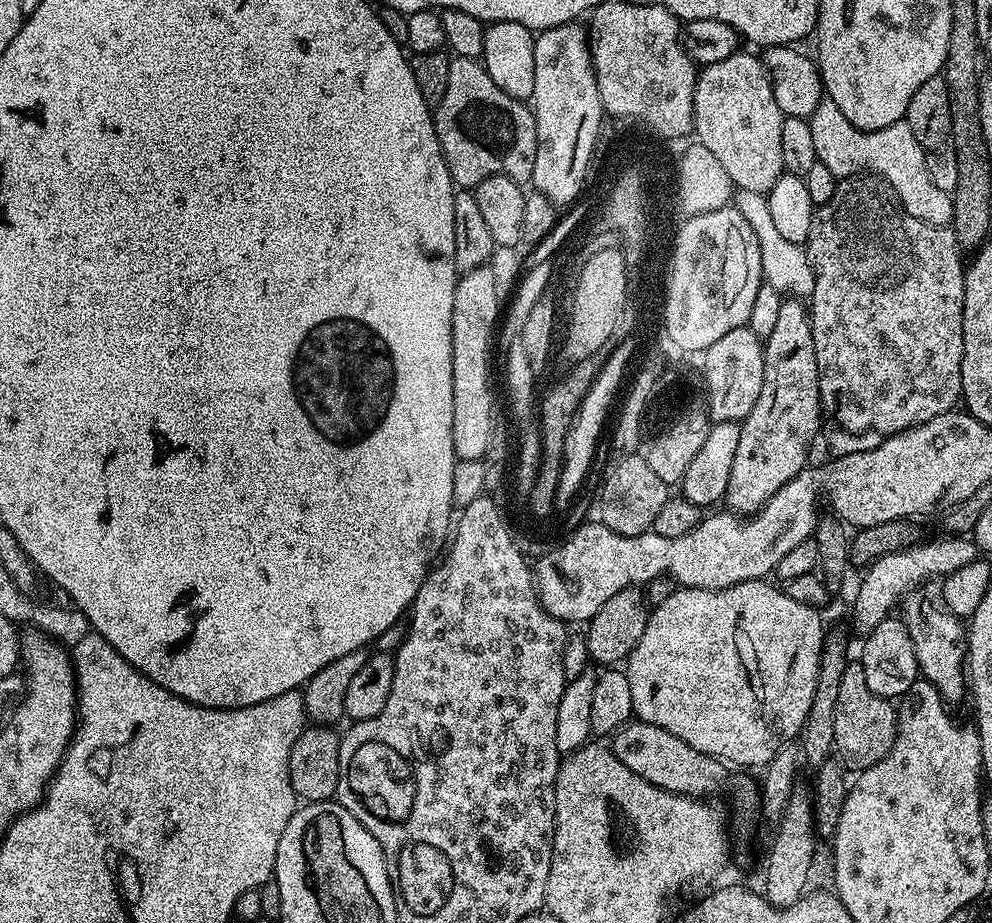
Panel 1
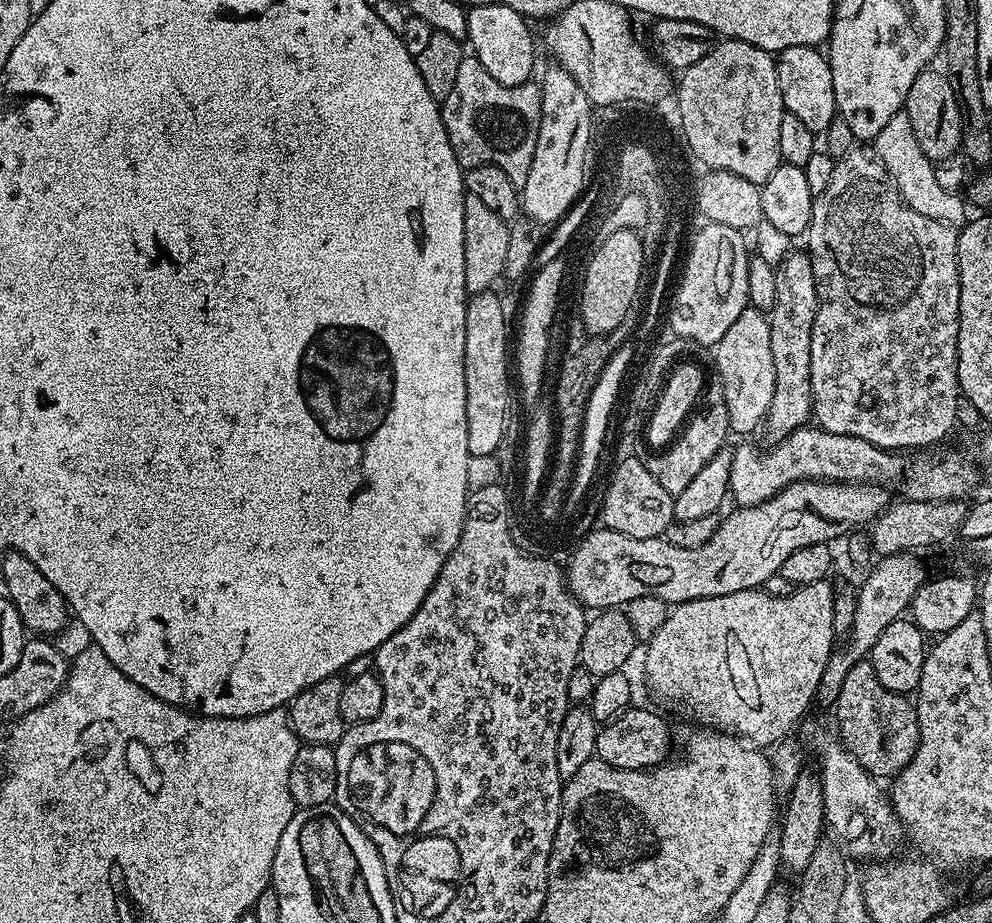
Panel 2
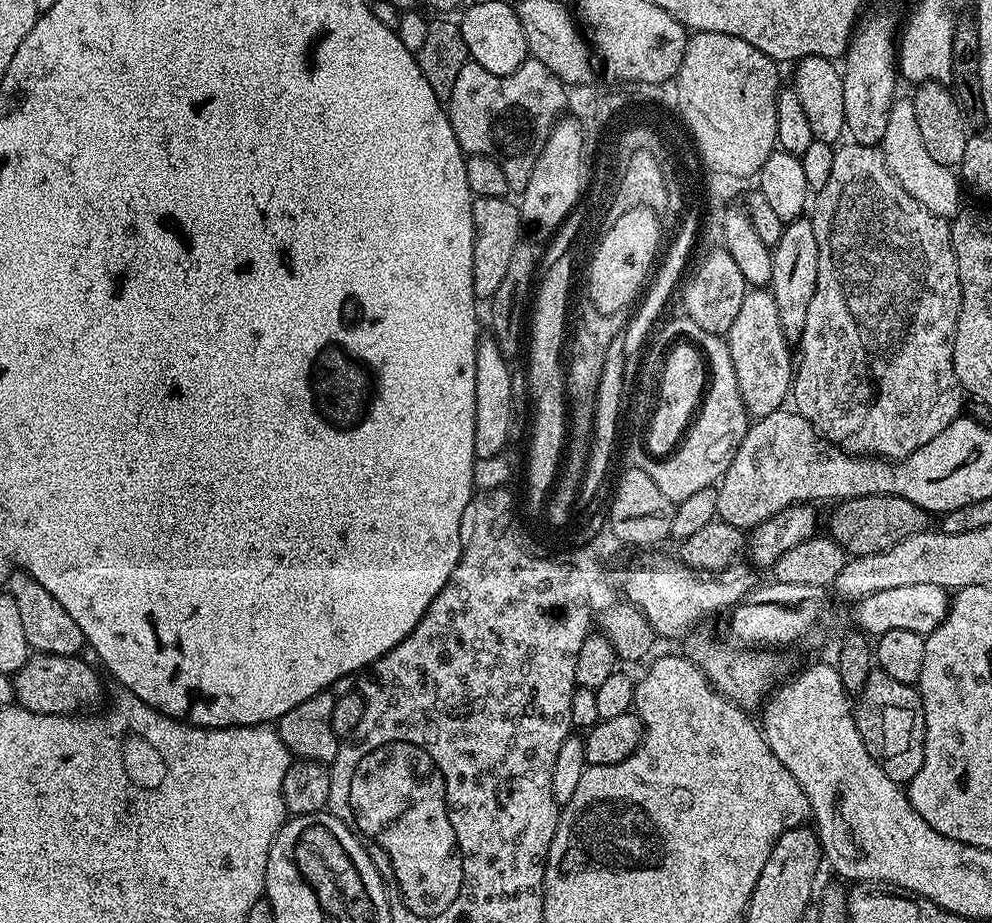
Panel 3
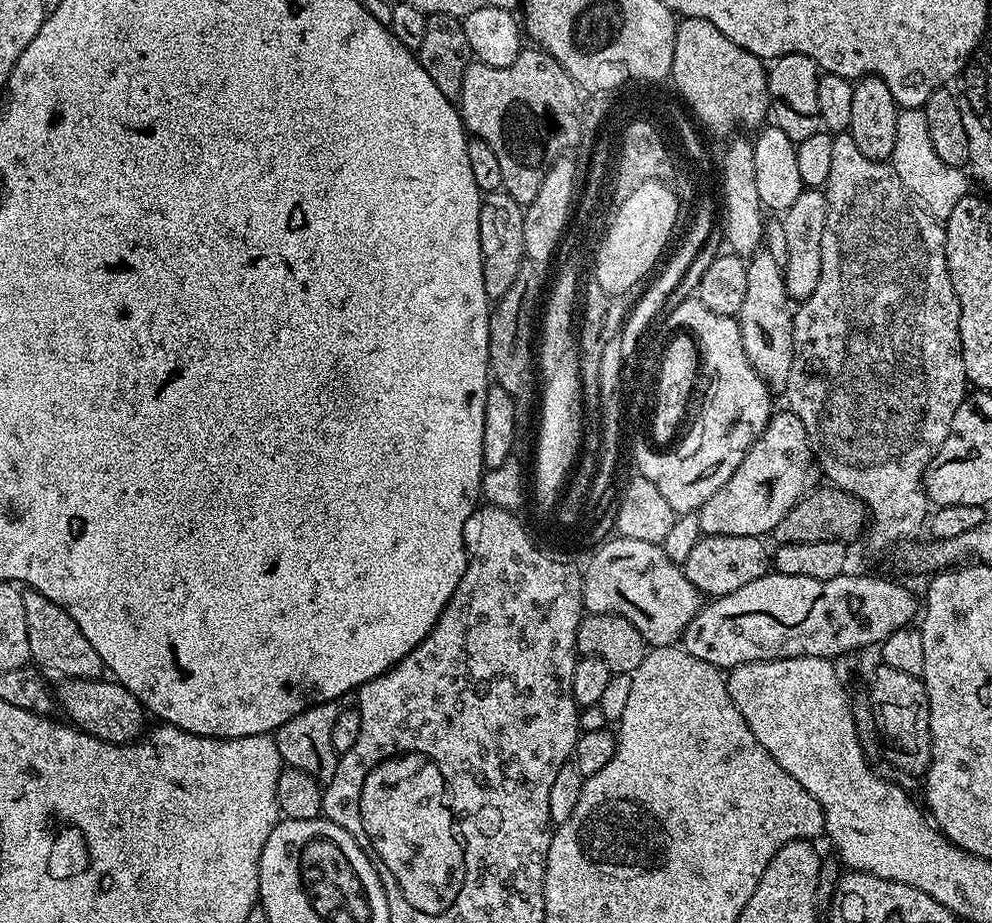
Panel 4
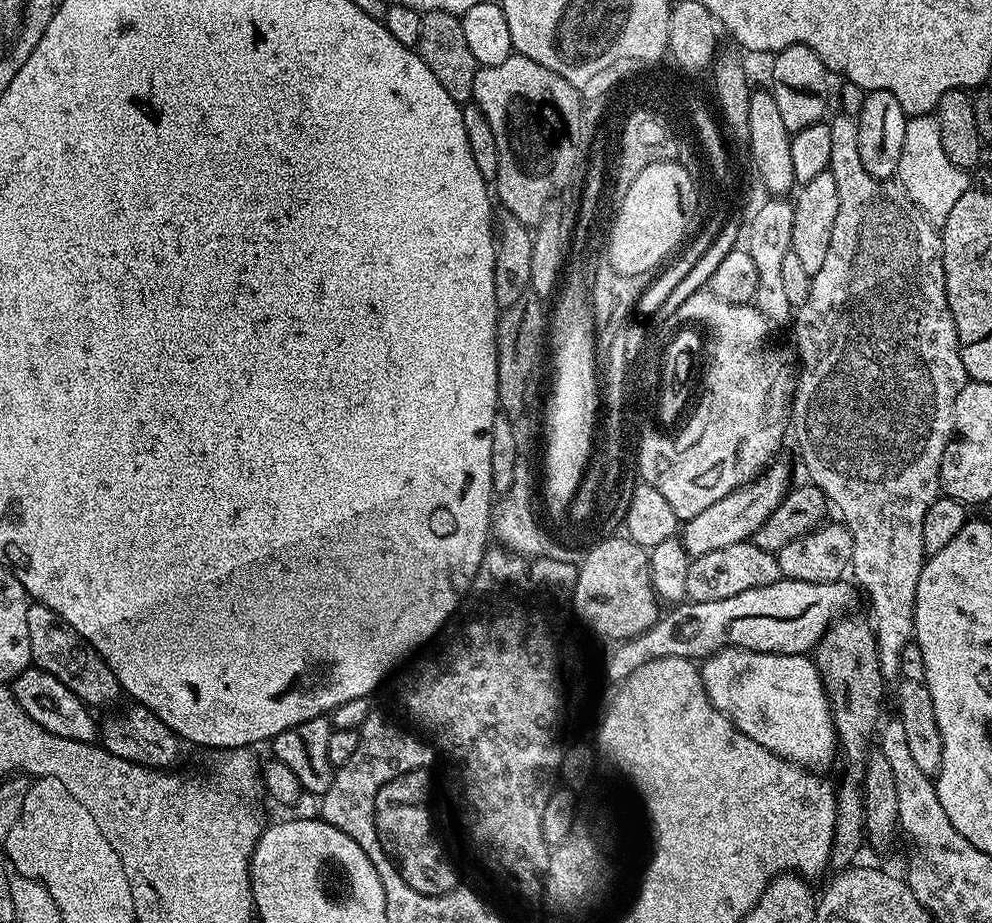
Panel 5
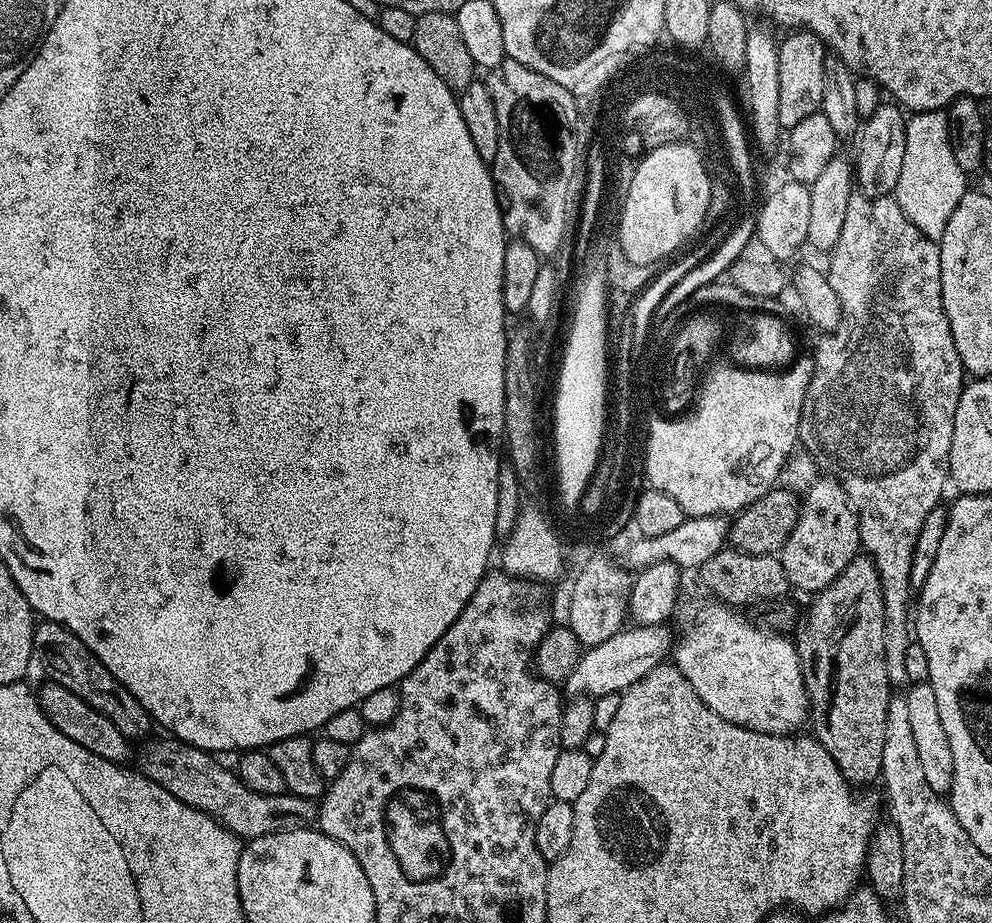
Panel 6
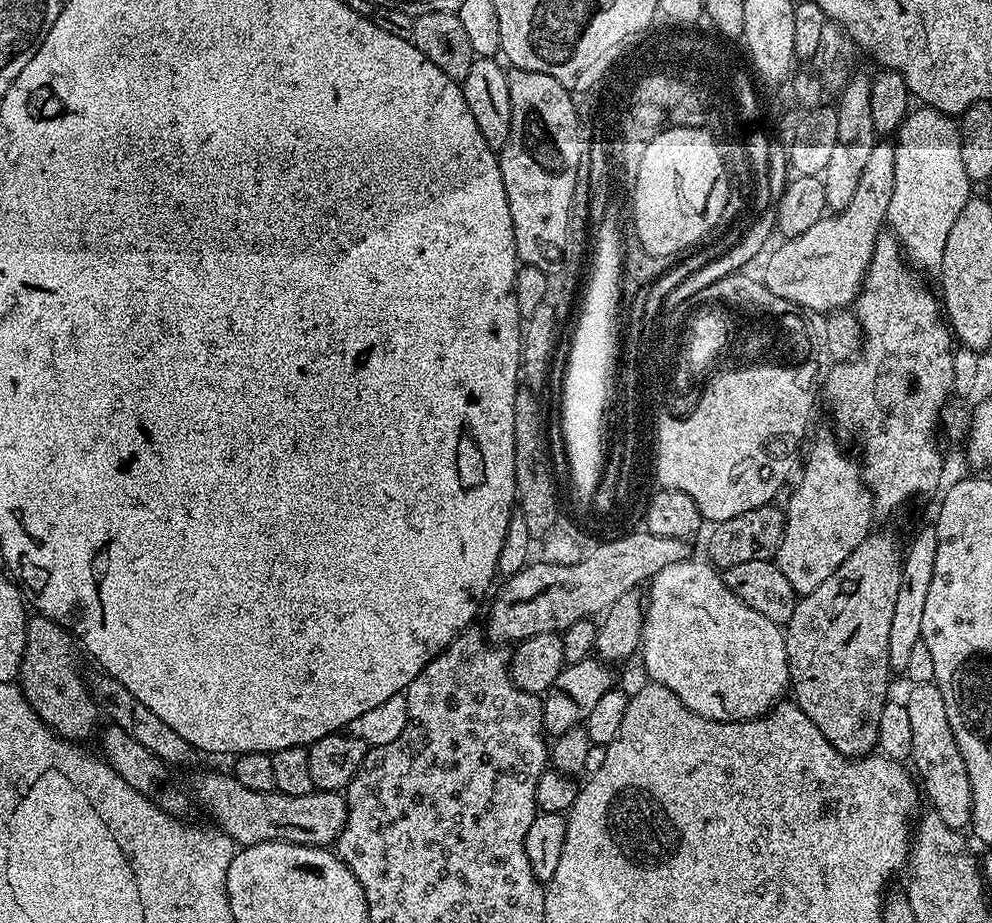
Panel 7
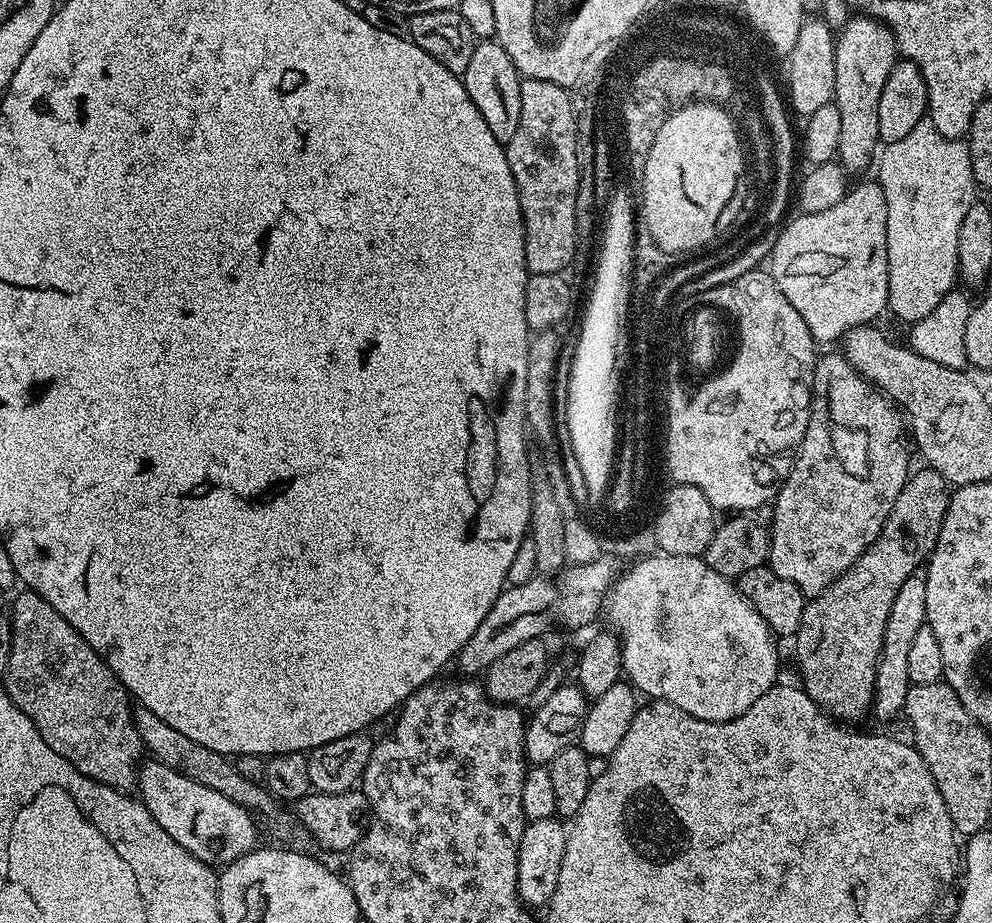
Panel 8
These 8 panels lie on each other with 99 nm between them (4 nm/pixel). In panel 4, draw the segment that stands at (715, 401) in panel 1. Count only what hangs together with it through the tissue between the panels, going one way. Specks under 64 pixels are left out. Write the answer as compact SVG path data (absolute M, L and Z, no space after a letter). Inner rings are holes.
M767 251L757 252L747 261L747 265L746 298L742 301L742 310L738 314L742 350L746 350L750 366L754 366L754 370L766 381L773 393L780 394L783 393L790 378L790 366L794 354L792 337L794 304L786 290L783 267L775 263Z

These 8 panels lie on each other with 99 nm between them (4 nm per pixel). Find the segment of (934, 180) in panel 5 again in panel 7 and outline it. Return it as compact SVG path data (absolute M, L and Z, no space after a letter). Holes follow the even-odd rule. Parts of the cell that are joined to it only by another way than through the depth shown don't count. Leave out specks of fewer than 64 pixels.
M916 106L900 123L894 143L894 195L890 197L886 222L892 235L900 241L909 265L921 273L935 273L942 266L946 238L954 221L973 195L974 184L968 179L962 162L960 130L949 113Z

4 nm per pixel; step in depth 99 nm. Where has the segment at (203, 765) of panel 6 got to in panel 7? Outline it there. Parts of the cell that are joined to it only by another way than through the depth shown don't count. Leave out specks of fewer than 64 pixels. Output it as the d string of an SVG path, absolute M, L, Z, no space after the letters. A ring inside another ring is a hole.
M227 771L224 772L198 773L192 780L191 791L194 793L195 803L197 800L216 819L215 827L228 835L237 845L247 846L277 840L287 844L309 844L315 848L328 848L335 845L336 839L340 837L346 826L348 802L341 793L314 790L310 794L291 796L277 791L255 792L246 790L246 786L242 786L242 782L238 782L235 776Z

